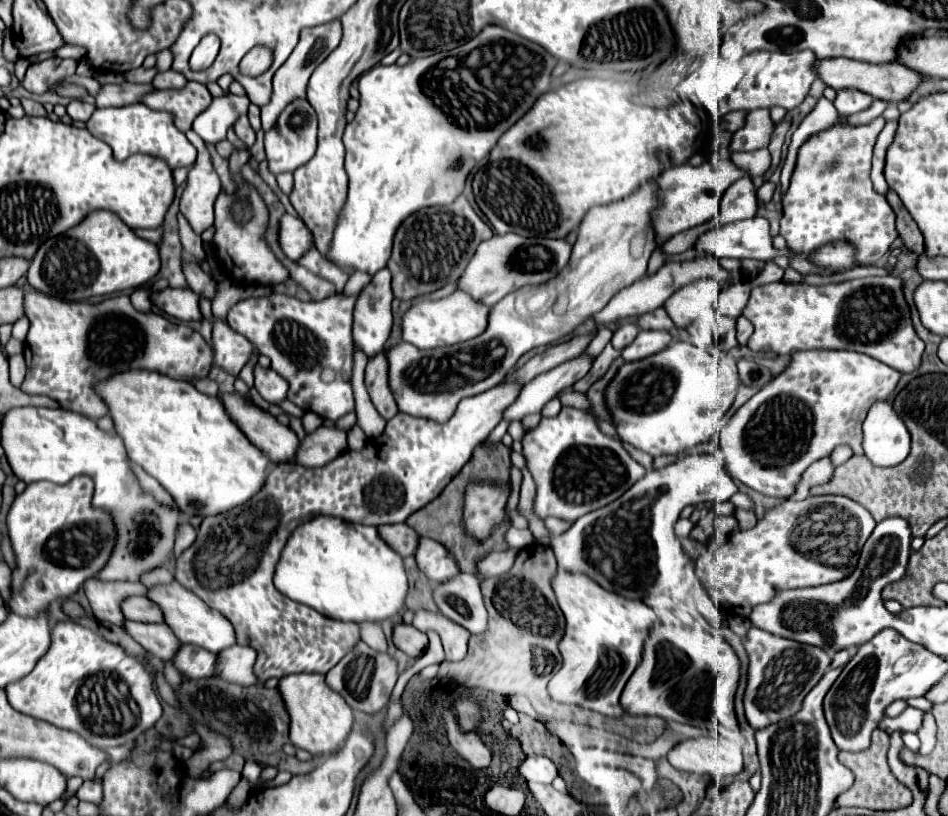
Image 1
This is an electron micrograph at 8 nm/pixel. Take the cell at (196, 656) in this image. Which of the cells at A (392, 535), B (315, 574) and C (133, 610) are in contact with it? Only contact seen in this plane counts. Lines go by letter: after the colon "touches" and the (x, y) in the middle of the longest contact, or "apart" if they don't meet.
A: apart
B: apart
C: apart

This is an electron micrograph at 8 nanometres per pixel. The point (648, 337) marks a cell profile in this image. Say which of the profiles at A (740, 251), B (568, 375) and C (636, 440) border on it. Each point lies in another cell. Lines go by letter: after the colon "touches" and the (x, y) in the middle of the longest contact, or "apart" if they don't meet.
A: apart
B: apart
C: touches (650, 355)

